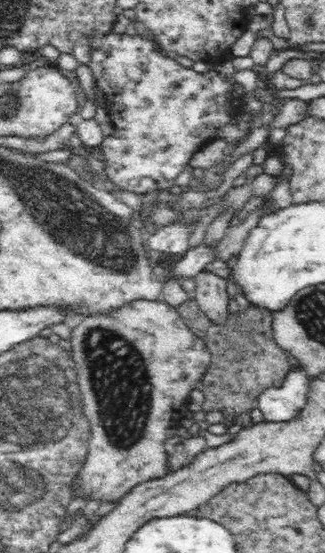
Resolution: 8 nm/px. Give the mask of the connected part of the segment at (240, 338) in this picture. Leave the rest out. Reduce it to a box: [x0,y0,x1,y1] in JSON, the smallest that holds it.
[176,296,292,419]

